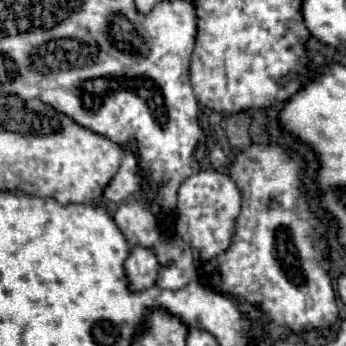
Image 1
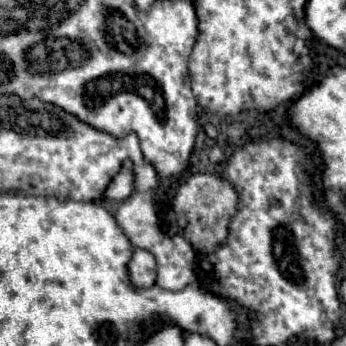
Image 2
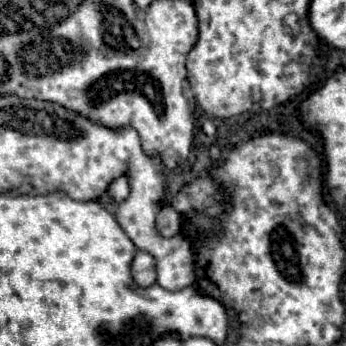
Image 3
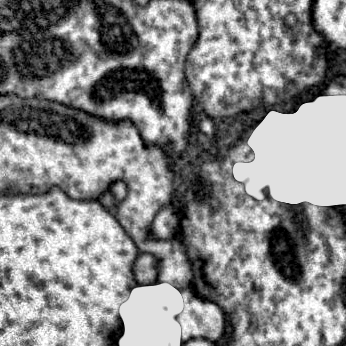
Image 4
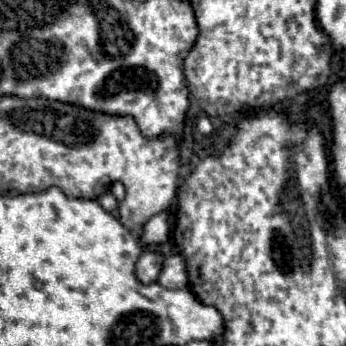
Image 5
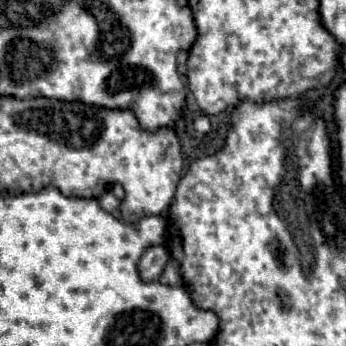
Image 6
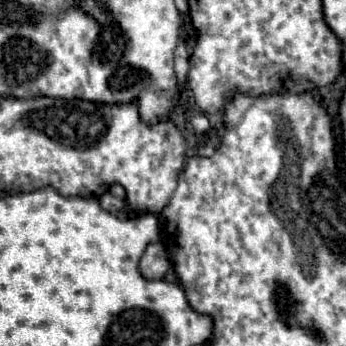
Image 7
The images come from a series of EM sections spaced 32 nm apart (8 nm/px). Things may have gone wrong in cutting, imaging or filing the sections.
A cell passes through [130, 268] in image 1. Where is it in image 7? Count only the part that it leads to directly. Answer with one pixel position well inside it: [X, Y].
[155, 264]

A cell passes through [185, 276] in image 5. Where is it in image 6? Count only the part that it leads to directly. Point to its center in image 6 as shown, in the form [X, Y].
[172, 276]

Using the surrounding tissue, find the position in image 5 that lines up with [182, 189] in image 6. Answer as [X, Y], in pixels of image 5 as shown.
[182, 189]

